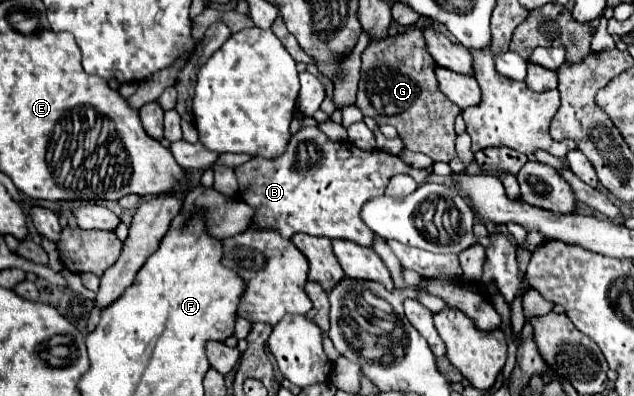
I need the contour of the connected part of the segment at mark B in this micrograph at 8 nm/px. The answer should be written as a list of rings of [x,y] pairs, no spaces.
[[[305,127],[295,137],[291,137],[285,153],[277,159],[265,159],[255,157],[239,167],[235,167],[235,175],[239,179],[239,197],[257,209],[257,215],[251,223],[251,227],[259,229],[277,229],[283,239],[291,239],[295,233],[307,233],[327,239],[347,239],[361,247],[373,247],[375,233],[363,223],[361,219],[361,207],[385,193],[385,187],[389,179],[397,173],[411,175],[419,185],[423,185],[429,177],[429,171],[413,169],[403,163],[403,159],[389,155],[385,151],[363,151],[355,147],[353,143],[335,143],[327,139],[325,133],[321,133],[317,127]]]

